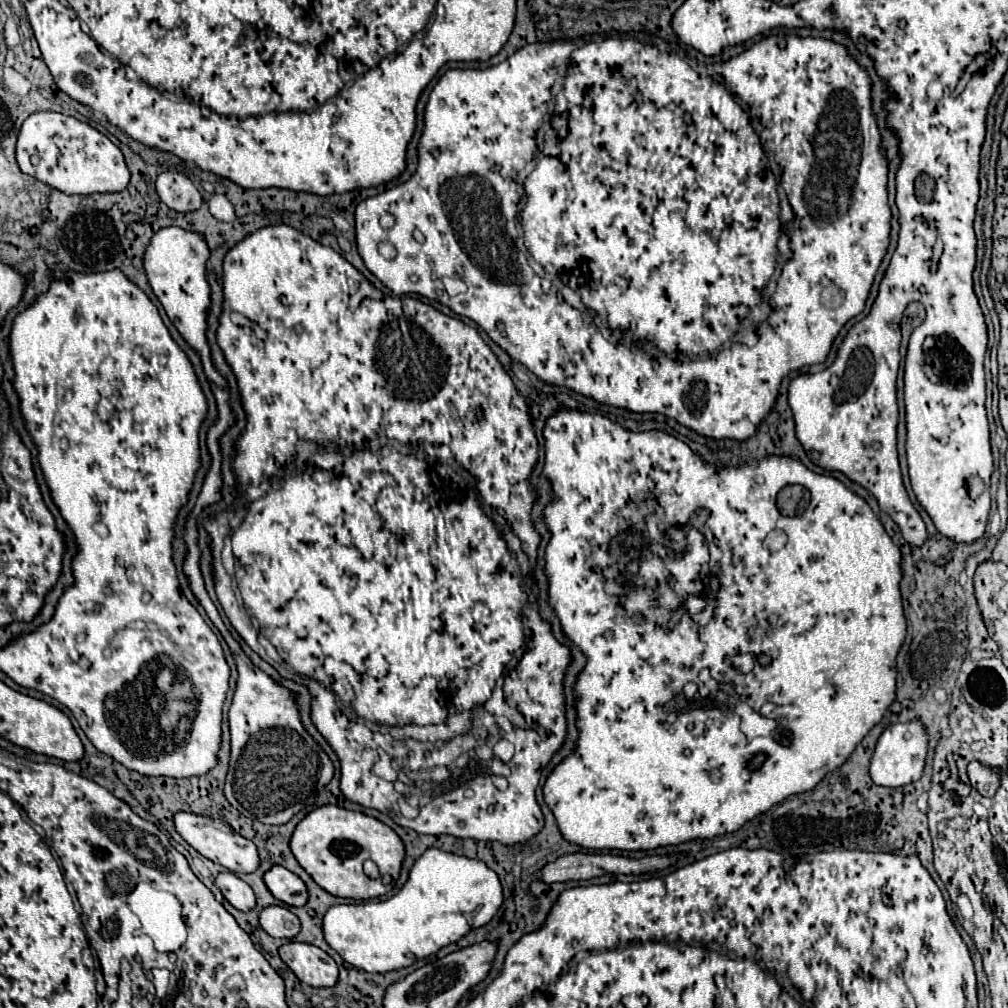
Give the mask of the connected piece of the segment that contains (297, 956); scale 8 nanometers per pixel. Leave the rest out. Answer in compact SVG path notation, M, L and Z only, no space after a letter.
M287 942L281 946L279 954L301 982L313 988L331 988L337 984L339 968L321 948L305 942Z

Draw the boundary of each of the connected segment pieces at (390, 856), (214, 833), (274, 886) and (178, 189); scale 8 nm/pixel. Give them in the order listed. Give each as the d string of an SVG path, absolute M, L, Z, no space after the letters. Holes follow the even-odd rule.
M321 806L313 812L309 812L295 828L293 836L291 836L291 850L295 854L295 858L301 862L301 866L311 874L311 878L329 894L333 896L341 896L341 898L353 898L353 900L369 900L369 898L377 898L383 896L391 890L391 884L399 878L401 872L401 864L405 858L405 846L401 842L401 838L395 834L393 828L389 828L387 824L379 822L377 818L371 818L363 812L353 812L353 810L345 810L341 806ZM365 860L373 860L379 866L381 878L373 880L363 872L363 862ZM383 876L391 876L391 882L385 884Z
M177 812L175 828L187 840L187 844L191 844L199 854L213 860L215 864L225 866L227 870L231 870L235 874L251 874L259 868L259 852L257 852L257 846L253 844L253 840L247 840L241 834L233 832L233 828L223 820L215 820L215 818L199 816L199 814L191 814L191 812Z
M273 866L265 874L265 884L275 898L285 902L287 906L305 906L307 904L307 886L305 882L283 866Z
M175 170L163 172L155 182L155 189L160 200L175 212L193 212L203 204L195 184Z

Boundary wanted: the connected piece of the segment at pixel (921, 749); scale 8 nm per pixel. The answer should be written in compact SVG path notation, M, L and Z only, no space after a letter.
M911 720L903 724L893 724L883 730L883 734L877 740L877 748L871 758L871 778L879 786L899 788L905 784L911 784L921 778L927 758L927 730L921 720Z

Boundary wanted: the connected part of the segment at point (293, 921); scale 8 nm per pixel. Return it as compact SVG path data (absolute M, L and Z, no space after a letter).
M283 906L265 908L259 916L259 922L261 922L263 930L267 934L271 934L273 938L295 938L301 930L299 918Z

